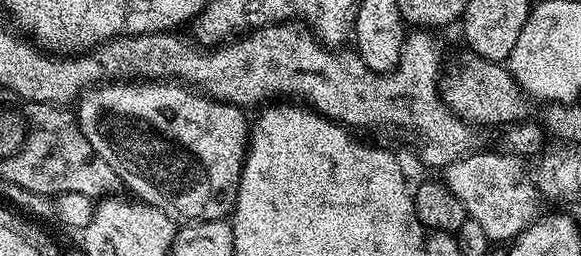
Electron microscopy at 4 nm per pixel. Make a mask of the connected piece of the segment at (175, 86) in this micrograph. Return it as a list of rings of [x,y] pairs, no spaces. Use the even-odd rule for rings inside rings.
[[[114,80],[86,90],[76,103],[75,113],[87,144],[115,168],[122,187],[129,189],[130,195],[161,209],[174,220],[182,218],[180,221],[185,224],[220,222],[232,215],[251,129],[242,107],[218,102],[173,80]]]

